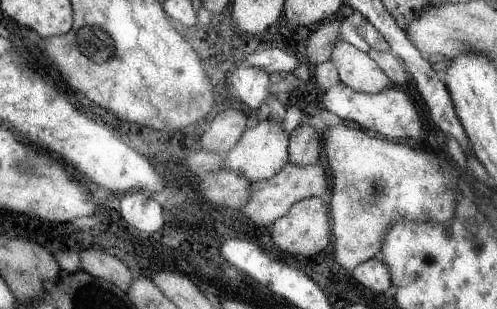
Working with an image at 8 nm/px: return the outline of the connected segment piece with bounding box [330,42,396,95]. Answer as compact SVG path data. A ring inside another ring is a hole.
M338 43L330 61L337 66L340 82L361 93L376 95L396 87L373 57L350 43Z

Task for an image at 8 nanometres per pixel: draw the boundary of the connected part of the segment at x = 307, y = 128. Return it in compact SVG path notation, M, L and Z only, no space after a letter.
M300 123L289 133L290 162L299 165L313 165L320 162L323 154L321 131L309 124Z

